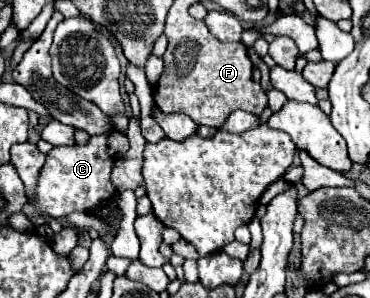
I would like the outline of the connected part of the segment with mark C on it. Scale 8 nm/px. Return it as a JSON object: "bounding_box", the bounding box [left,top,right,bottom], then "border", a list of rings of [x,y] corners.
{"bounding_box":[33,134,115,218],"border":[[[109,134],[91,138],[87,146],[69,146],[69,148],[53,148],[47,154],[47,162],[41,170],[37,200],[33,200],[35,208],[43,216],[63,218],[71,212],[91,212],[103,200],[115,196],[115,188],[111,184],[111,168],[113,158],[107,154],[107,138]]]}

